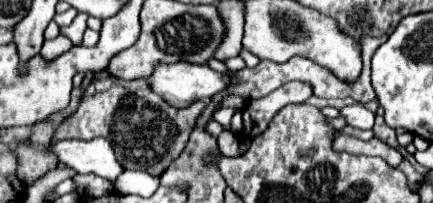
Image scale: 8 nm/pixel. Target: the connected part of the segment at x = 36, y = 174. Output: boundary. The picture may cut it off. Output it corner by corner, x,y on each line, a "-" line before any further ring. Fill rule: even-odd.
20,142
16,146
16,154
18,154
18,178
24,184
32,184
36,178
40,178
44,172
54,170
58,160
56,156
48,150
48,152
38,152
34,148
30,148
26,142

